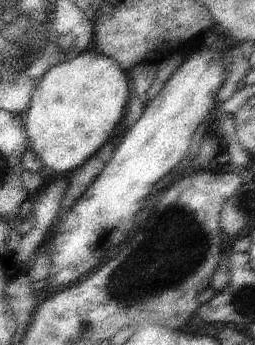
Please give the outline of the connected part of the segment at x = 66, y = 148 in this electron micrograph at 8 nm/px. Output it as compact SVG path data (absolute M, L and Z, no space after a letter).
M89 46L83 54L71 58L67 56L61 64L55 68L47 70L41 82L37 84L31 104L25 110L25 128L27 128L27 138L29 138L29 148L37 154L43 166L51 168L57 174L63 172L77 172L95 152L111 138L115 126L121 124L127 112L127 104L133 96L131 92L131 80L127 78L129 72L125 72L113 58L101 54L95 46Z

